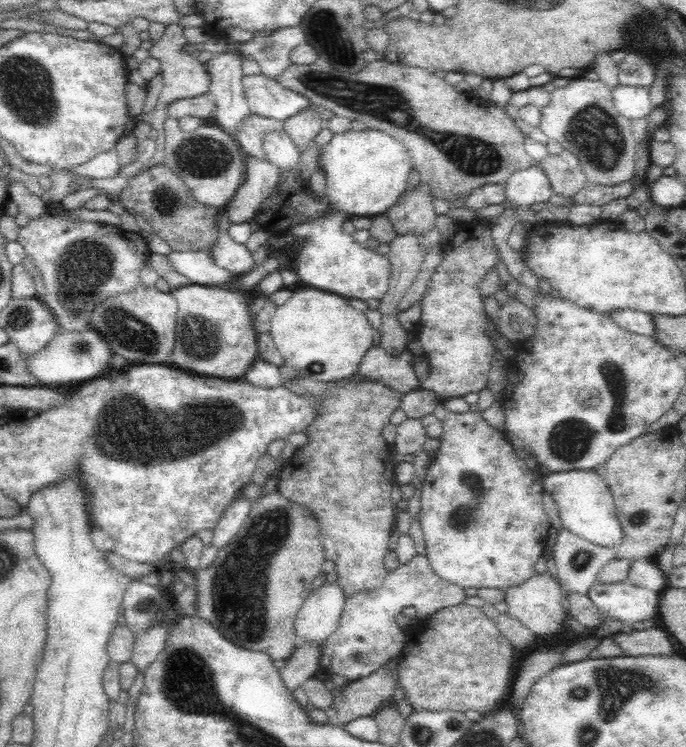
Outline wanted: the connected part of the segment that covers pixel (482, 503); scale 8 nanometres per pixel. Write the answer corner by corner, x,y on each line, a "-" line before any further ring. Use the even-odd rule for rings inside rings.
447,410
446,416
442,421
442,434
440,438
440,448
434,458
431,458
428,468
426,468
425,477
421,487
421,506
419,512
419,522
421,530
425,538
427,555
425,556
430,563
431,569
442,580
446,580
452,584
460,586
460,588
499,588
507,589
513,586
518,586
532,578
536,574
534,566
538,558
543,556
546,548
552,541
552,527
548,523
546,511
542,507
542,494
545,491
541,482
541,476
536,469
530,469
526,465
523,455
517,452
518,444
511,436
503,431
498,431
490,424
484,421
482,414
479,411
463,412
462,414
450,412

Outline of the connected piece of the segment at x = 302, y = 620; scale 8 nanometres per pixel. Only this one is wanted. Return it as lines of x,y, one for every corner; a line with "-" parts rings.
336,581
320,586
296,614
297,640
324,644
336,631
346,599
344,590

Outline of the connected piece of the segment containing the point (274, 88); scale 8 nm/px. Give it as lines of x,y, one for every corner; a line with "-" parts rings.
262,73
242,76
242,86
251,114
282,122
313,106
310,99
284,88
278,81

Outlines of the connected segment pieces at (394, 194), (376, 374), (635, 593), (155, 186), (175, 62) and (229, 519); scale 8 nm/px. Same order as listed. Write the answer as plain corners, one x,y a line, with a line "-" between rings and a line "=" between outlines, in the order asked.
367,128
347,130
335,134
323,145
318,165
326,175
324,194
328,200
348,217
374,217
385,213
406,191
411,159
402,143
389,134
=
376,344
366,352
356,372
350,378
378,381
386,384
386,387
390,389
406,394
421,386
412,369
411,361
414,357
408,348
401,356
390,356
380,345
=
594,580
586,596
599,611
623,624
658,616
660,594
625,581
602,584
=
156,164
130,177
128,184
119,192
119,202
128,212
141,214
154,234
162,237
173,251
197,251
212,247
217,241
216,225
221,209
197,202
184,181
172,174
165,164
=
167,24
161,38
148,49
150,57
160,60
163,87
154,109
142,114
142,121
151,124
152,128
158,130
157,132
164,132
163,124
167,119
168,104
182,100
182,98
194,98
194,96
208,93
210,84
208,71
204,64
184,51
184,46
189,43
182,32
184,32
184,28
180,24
=
242,494
234,502
229,503
219,518
218,524
211,530
213,534
211,545
214,548
221,549
234,538
249,515
251,506
252,501
246,499

